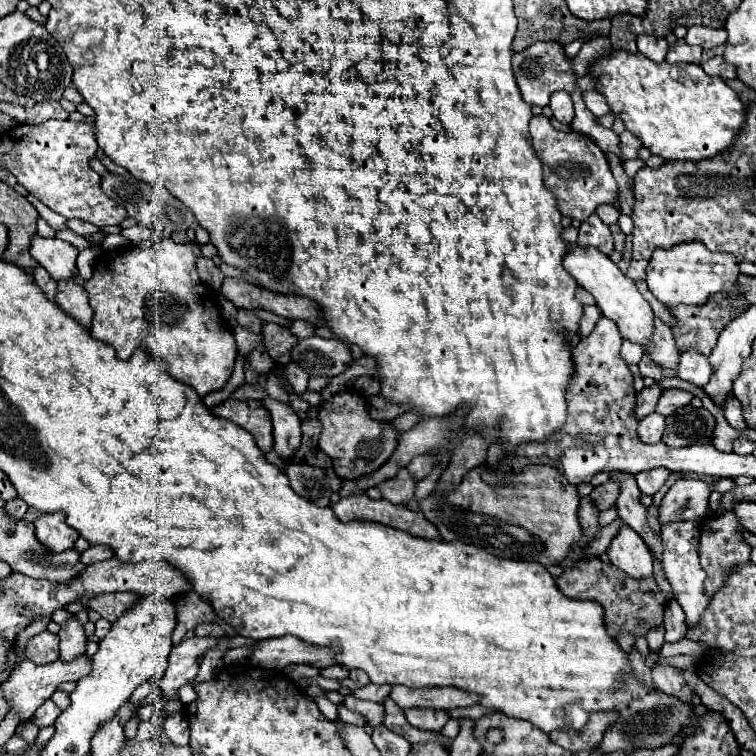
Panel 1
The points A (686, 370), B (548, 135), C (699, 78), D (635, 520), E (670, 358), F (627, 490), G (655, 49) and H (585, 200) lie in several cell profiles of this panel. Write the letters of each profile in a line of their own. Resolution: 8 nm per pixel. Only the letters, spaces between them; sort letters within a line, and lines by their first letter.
A
B H
C
D F
E
G

